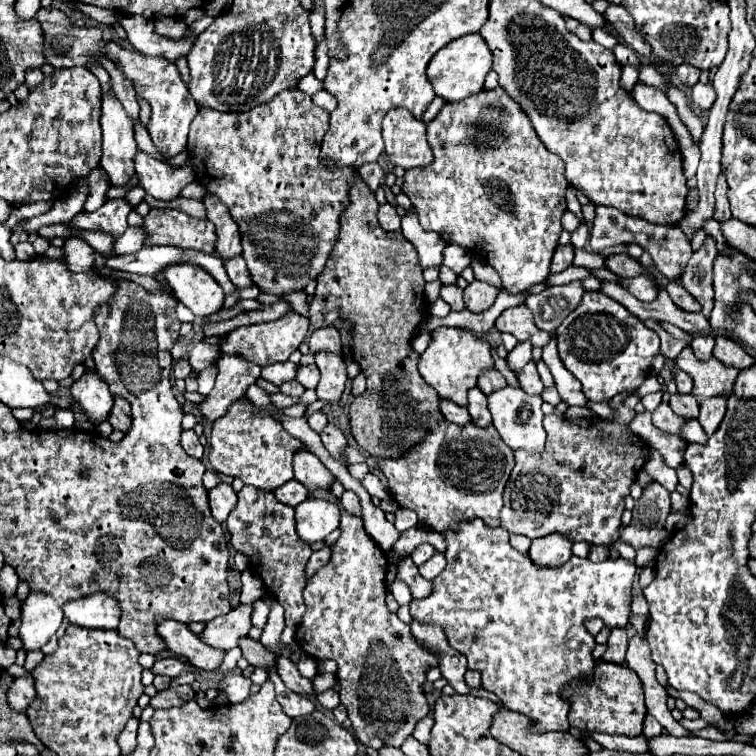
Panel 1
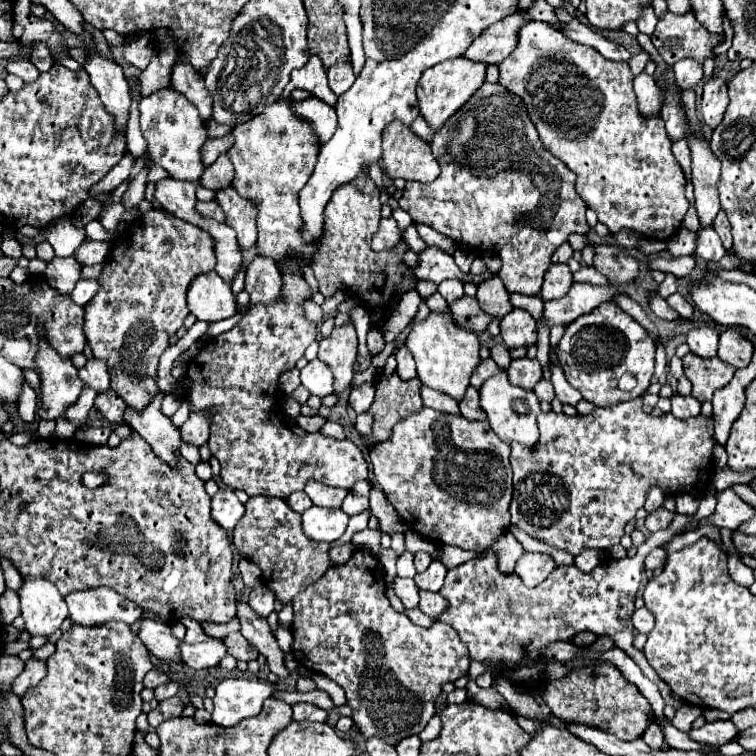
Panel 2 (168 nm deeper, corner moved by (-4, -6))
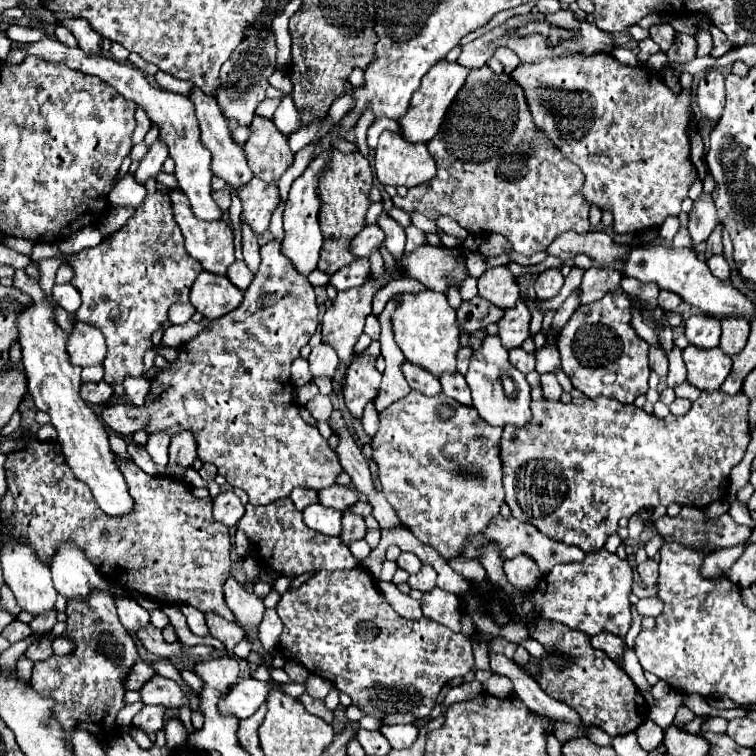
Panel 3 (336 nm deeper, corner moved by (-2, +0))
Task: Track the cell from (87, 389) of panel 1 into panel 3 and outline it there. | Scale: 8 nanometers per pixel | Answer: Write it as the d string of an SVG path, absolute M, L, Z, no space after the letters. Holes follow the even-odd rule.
M77 322L73 326L73 334L67 340L67 352L71 356L71 364L79 368L103 364L107 354L105 338L91 324Z

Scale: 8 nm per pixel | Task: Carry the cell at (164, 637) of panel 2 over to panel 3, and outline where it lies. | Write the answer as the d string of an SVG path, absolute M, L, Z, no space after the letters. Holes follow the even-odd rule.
M115 600L115 604L117 604L117 612L121 616L121 624L125 624L125 628L129 628L129 632L135 634L151 624L149 612L145 608L141 608L139 604L133 604L133 600Z

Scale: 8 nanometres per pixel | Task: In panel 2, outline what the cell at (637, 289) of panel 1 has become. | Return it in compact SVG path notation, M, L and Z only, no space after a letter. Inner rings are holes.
M649 292L649 304L651 304L651 310L657 318L661 318L661 320L679 320L679 314L675 314L675 310L671 310L671 306L667 306L665 298L657 296L655 292Z

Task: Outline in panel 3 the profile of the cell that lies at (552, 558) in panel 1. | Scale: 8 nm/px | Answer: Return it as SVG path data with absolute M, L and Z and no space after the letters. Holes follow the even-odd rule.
M519 554L513 560L505 560L503 568L505 568L507 580L521 592L533 590L539 584L539 580L543 578L537 562L525 554Z

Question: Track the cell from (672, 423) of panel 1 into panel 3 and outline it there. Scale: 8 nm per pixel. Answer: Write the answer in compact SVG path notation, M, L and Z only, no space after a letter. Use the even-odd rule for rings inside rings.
M715 390L713 394L709 392L701 392L699 400L693 402L691 412L687 412L687 416L665 416L665 418L657 418L655 414L647 414L643 408L637 408L635 404L621 404L619 400L611 400L605 396L599 396L595 400L585 400L583 404L563 404L563 402L551 402L551 400L539 400L539 402L531 402L531 412L533 418L525 428L503 428L503 436L501 436L501 462L503 462L503 486L505 486L505 502L511 508L513 518L533 524L539 532L543 532L545 536L549 536L551 540L563 542L563 544L573 544L579 546L585 552L595 552L599 548L603 548L605 540L617 532L617 522L623 516L633 516L635 512L639 512L641 508L655 508L659 504L669 506L673 502L681 504L681 506L709 506L715 500L721 500L727 492L727 482L729 482L729 470L743 458L747 444L751 440L751 436L747 434L747 406L749 400L743 394L737 396L725 396L721 390Z

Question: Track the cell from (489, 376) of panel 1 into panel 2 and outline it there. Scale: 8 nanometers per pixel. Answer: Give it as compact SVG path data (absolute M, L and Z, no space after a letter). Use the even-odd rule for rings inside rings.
M491 358L481 360L479 366L477 366L477 370L475 370L475 374L471 376L471 386L479 390L479 386L481 386L489 376L495 376L497 372L501 372L501 368L499 368Z

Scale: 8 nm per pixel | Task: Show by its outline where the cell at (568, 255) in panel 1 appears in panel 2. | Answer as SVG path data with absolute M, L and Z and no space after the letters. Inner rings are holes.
M553 264L543 280L543 288L541 288L541 298L547 300L555 300L555 298L563 298L563 294L567 294L567 290L571 288L573 278L571 278L571 270L567 264Z

